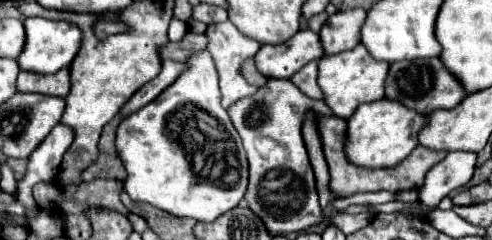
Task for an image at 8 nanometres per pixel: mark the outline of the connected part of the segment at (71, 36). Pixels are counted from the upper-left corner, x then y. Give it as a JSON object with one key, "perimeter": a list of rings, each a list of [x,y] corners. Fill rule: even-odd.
{"perimeter":[[[26,18],[26,42],[18,56],[18,66],[24,72],[38,72],[38,74],[54,74],[74,60],[78,48],[80,48],[80,30],[74,24],[66,22],[54,22],[46,18]]]}

